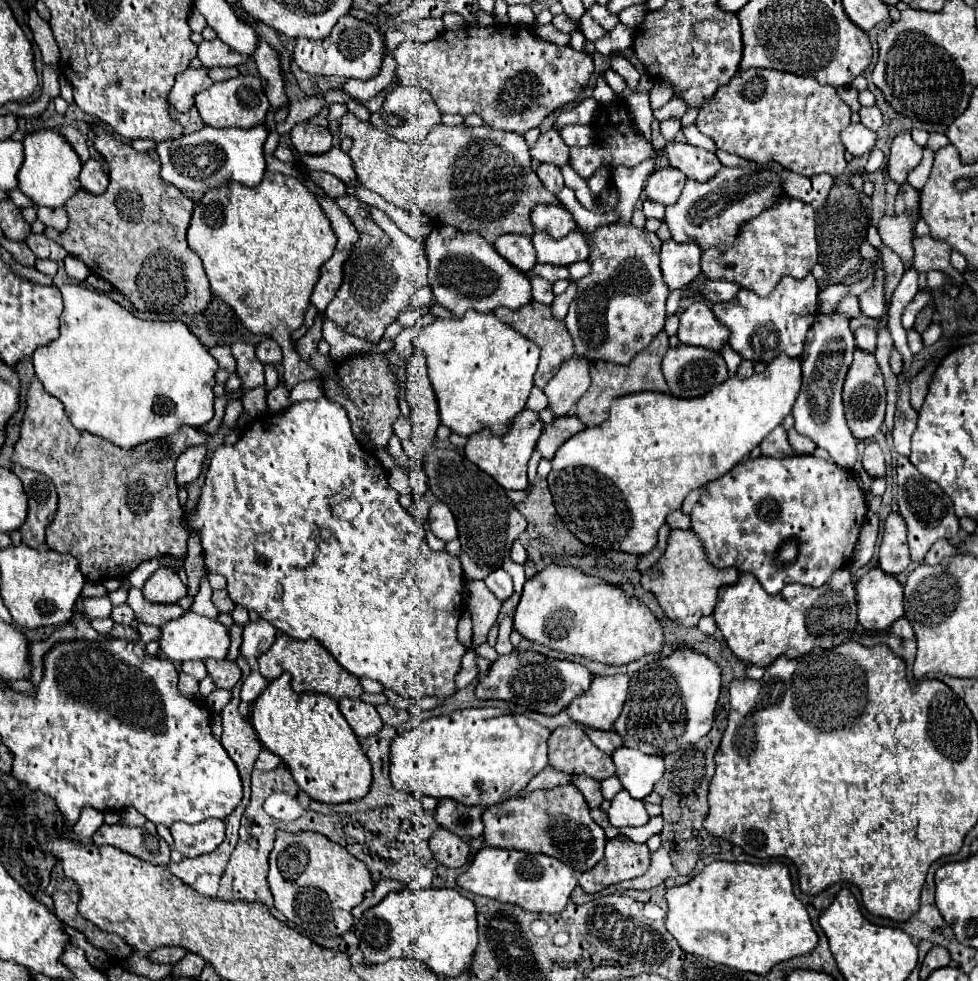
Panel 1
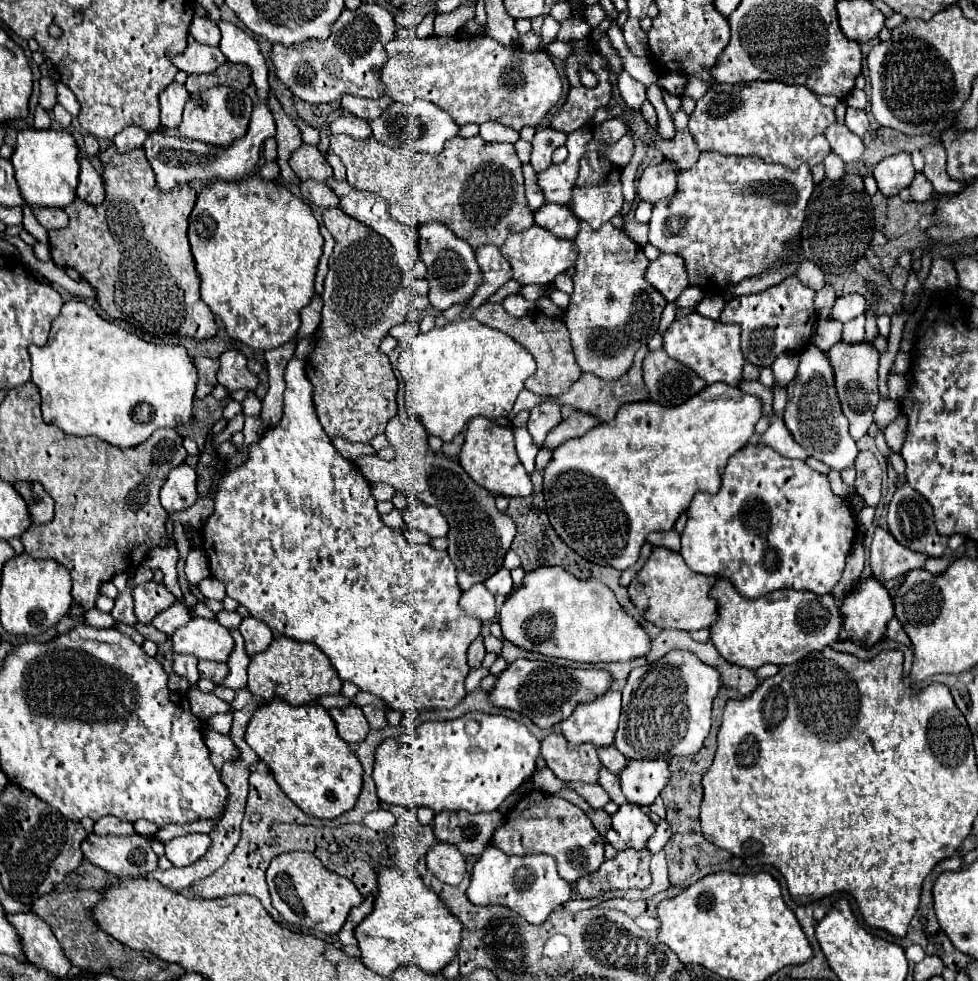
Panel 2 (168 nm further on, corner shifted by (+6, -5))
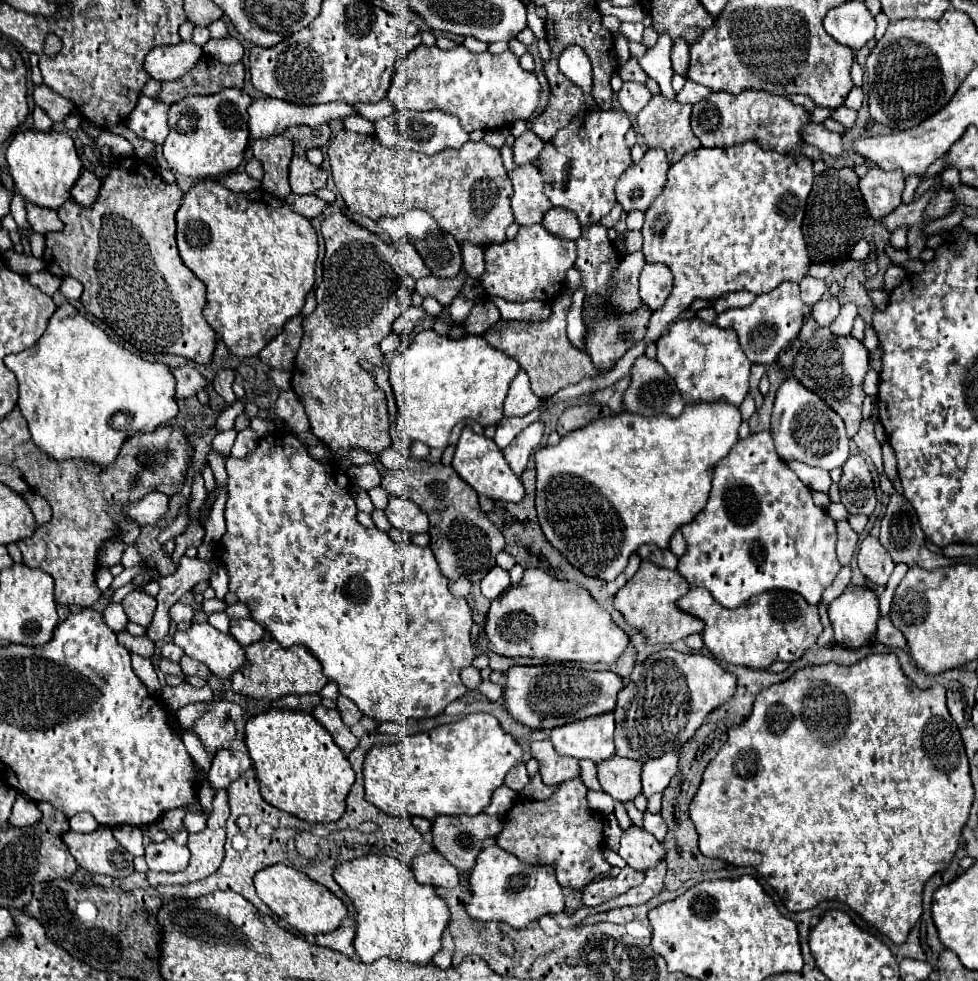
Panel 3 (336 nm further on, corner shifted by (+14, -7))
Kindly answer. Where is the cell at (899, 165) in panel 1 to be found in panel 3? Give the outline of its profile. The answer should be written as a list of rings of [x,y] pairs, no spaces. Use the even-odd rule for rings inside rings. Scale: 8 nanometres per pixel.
[[[876,166],[868,170],[868,174],[860,180],[860,192],[866,202],[866,208],[870,210],[872,218],[880,220],[888,216],[894,208],[902,204],[900,194],[904,190],[904,174],[902,170],[884,172]]]

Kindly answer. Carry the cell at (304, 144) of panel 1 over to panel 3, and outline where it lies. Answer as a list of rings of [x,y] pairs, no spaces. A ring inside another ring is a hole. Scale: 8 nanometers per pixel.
[[[294,156],[290,162],[290,188],[294,194],[312,194],[326,186],[326,172],[308,160]]]

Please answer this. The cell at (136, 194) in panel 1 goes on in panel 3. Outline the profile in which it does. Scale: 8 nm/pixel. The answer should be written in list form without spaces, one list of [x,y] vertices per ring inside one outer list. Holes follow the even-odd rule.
[[[120,158],[120,160],[114,160],[114,164],[110,166],[110,174],[108,178],[102,180],[102,188],[100,188],[100,196],[98,200],[84,208],[84,206],[78,205],[73,200],[69,199],[66,204],[62,204],[58,208],[58,218],[64,222],[64,230],[60,232],[50,232],[46,236],[46,250],[44,250],[44,268],[48,272],[52,272],[54,276],[58,278],[64,278],[64,276],[72,276],[76,280],[80,280],[80,284],[84,286],[84,292],[80,296],[80,302],[84,304],[86,312],[96,316],[98,320],[106,322],[120,338],[124,338],[128,344],[132,344],[134,348],[140,348],[140,352],[152,352],[152,354],[176,354],[176,356],[184,356],[188,360],[194,360],[198,364],[210,364],[212,360],[212,354],[214,354],[214,348],[216,348],[216,332],[212,330],[212,326],[206,322],[202,310],[204,310],[204,304],[206,304],[206,286],[184,266],[184,262],[180,260],[178,256],[178,248],[176,248],[176,210],[180,208],[182,204],[182,192],[178,188],[178,184],[166,184],[158,172],[148,166],[146,162],[142,162],[140,158]]]

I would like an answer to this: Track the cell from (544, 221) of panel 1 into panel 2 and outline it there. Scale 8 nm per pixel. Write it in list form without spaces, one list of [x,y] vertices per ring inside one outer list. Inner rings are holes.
[[[546,204],[536,210],[534,220],[544,230],[552,232],[558,238],[574,240],[578,234],[578,218],[560,204]]]

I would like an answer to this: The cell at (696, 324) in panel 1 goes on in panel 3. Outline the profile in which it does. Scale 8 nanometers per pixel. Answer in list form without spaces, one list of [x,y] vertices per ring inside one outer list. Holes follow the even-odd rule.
[[[698,316],[682,318],[658,338],[656,346],[658,362],[674,378],[686,404],[728,402],[732,406],[740,406],[740,402],[746,398],[752,364],[740,350],[734,330],[718,328],[716,324],[708,324]]]

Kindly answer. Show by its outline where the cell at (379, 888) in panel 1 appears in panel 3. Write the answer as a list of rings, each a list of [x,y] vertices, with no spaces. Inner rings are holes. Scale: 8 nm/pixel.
[[[342,926],[330,934],[316,934],[316,944],[320,946],[326,946],[326,948],[332,948],[336,952],[342,952],[346,956],[354,956],[354,946],[352,946],[352,940],[354,940],[354,926]]]

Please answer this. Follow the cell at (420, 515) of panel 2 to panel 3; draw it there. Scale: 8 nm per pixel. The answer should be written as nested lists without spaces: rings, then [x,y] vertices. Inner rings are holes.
[[[390,496],[388,498],[388,506],[386,506],[386,518],[388,522],[406,532],[406,534],[418,534],[418,532],[428,532],[428,516],[416,506],[416,502],[412,502],[410,498],[396,498]]]

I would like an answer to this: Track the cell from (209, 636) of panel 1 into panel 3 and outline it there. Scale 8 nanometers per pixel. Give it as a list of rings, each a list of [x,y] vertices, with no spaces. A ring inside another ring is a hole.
[[[194,622],[188,630],[176,632],[174,642],[194,660],[200,660],[218,678],[230,678],[234,672],[248,666],[244,648],[230,636],[222,634],[208,622]]]

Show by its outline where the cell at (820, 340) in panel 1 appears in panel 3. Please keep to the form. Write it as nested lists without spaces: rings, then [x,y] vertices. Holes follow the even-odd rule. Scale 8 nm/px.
[[[786,378],[776,392],[774,410],[772,410],[772,424],[770,432],[776,442],[776,452],[784,462],[804,462],[814,468],[834,470],[844,466],[848,460],[848,436],[844,422],[836,416],[836,412],[822,402],[820,396],[806,390],[798,380]]]

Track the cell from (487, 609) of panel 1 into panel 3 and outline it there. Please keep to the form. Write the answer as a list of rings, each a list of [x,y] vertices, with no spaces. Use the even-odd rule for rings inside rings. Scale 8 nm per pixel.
[[[474,666],[464,668],[464,670],[462,670],[462,682],[466,684],[466,688],[468,688],[468,690],[476,690],[476,688],[478,688],[478,684],[482,682],[480,672],[478,672]]]

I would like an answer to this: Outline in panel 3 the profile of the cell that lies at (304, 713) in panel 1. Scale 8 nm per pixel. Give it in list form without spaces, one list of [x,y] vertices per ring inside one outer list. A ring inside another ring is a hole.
[[[268,708],[260,714],[254,714],[246,722],[244,742],[248,746],[256,778],[260,782],[260,794],[264,802],[306,822],[338,822],[342,818],[346,810],[344,800],[354,784],[354,770],[350,768],[344,752],[340,752],[332,738],[328,738],[328,730],[324,730],[324,726],[320,726],[320,722],[312,718],[312,714]]]

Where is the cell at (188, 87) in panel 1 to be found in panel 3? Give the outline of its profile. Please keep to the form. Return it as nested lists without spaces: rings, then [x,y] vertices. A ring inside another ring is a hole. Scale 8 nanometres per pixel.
[[[140,96],[138,106],[132,110],[132,114],[126,120],[126,126],[138,136],[152,144],[162,144],[168,134],[168,104],[156,102],[154,98]]]

